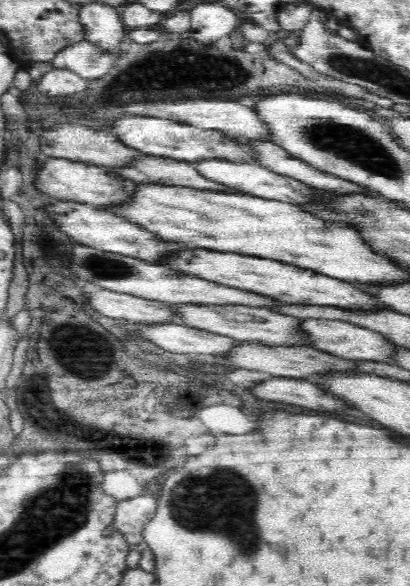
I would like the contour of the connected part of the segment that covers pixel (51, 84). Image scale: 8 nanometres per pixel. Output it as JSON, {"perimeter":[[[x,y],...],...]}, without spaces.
{"perimeter":[[[57,69],[45,73],[38,79],[37,88],[41,94],[49,98],[61,98],[61,95],[73,95],[87,89],[88,79],[79,77],[73,70]]]}

